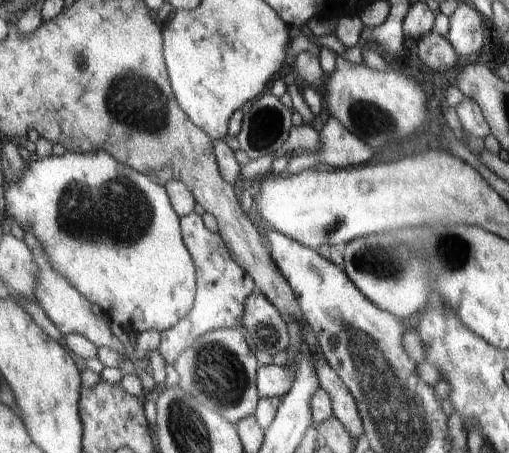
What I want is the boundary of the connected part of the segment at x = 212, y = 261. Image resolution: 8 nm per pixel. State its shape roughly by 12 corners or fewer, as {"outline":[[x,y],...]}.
{"outline":[[181,217],[198,289],[191,312],[161,332],[171,366],[197,337],[242,330],[258,291],[222,235]]}

